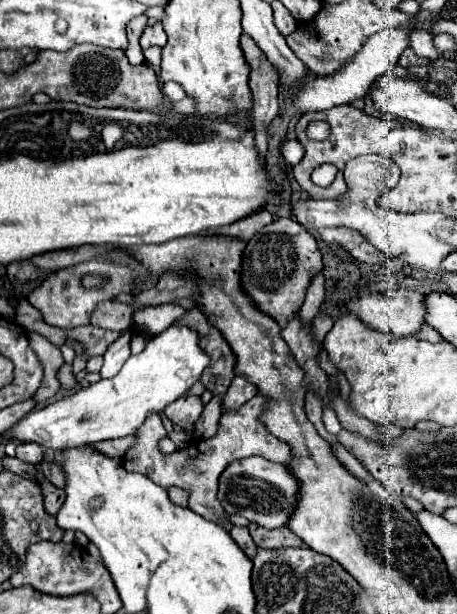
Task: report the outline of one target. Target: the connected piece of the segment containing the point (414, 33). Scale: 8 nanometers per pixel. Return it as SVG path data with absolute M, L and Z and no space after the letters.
M420 28L410 30L408 46L410 46L418 56L426 56L426 58L430 58L430 60L436 60L436 58L440 56L440 52L432 46L432 34L430 34L428 30L420 30Z

